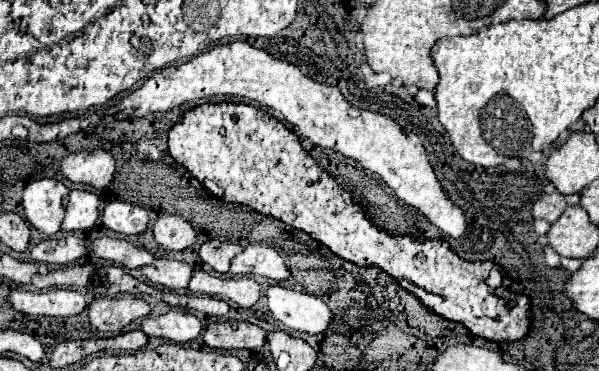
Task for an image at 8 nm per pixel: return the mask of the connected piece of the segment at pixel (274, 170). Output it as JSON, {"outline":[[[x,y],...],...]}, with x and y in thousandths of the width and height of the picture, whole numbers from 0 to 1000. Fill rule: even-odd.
{"outline":[[[341,278],[314,294],[297,332],[280,353],[280,402],[284,418],[307,445],[334,493],[357,488],[371,515],[374,536],[401,553],[414,553],[417,563],[454,580],[494,617],[511,623],[528,650],[541,655],[554,682],[571,698],[581,698],[594,714],[628,714],[658,747],[674,779],[701,801],[701,811],[721,833],[725,844],[765,865],[781,881],[791,903],[808,908],[815,919],[868,919],[878,914],[888,881],[888,817],[878,795],[841,779],[825,779],[811,763],[811,747],[821,725],[841,730],[825,704],[798,704],[785,709],[768,698],[745,650],[698,650],[694,639],[658,639],[644,623],[628,617],[611,574],[588,542],[584,520],[578,520],[564,488],[534,456],[524,429],[504,402],[497,369],[481,353],[461,315],[451,305],[407,283],[407,278]]]}

